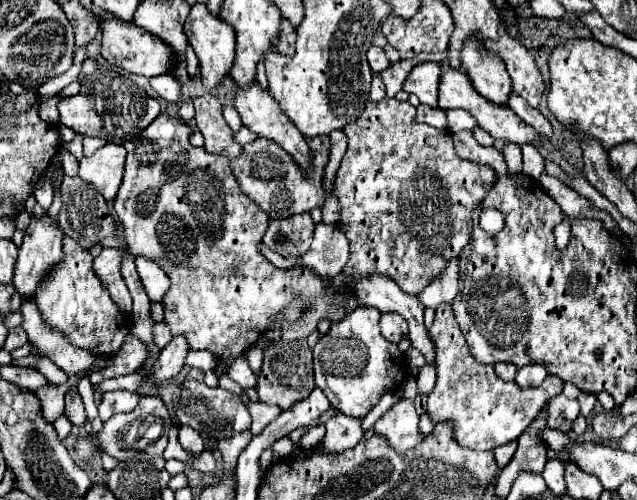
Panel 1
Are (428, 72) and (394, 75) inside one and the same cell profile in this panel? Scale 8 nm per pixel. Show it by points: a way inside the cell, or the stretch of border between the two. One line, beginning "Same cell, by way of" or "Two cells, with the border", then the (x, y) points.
Two cells, with the border (403, 89), (410, 71), (418, 63), (433, 61), (440, 64)

